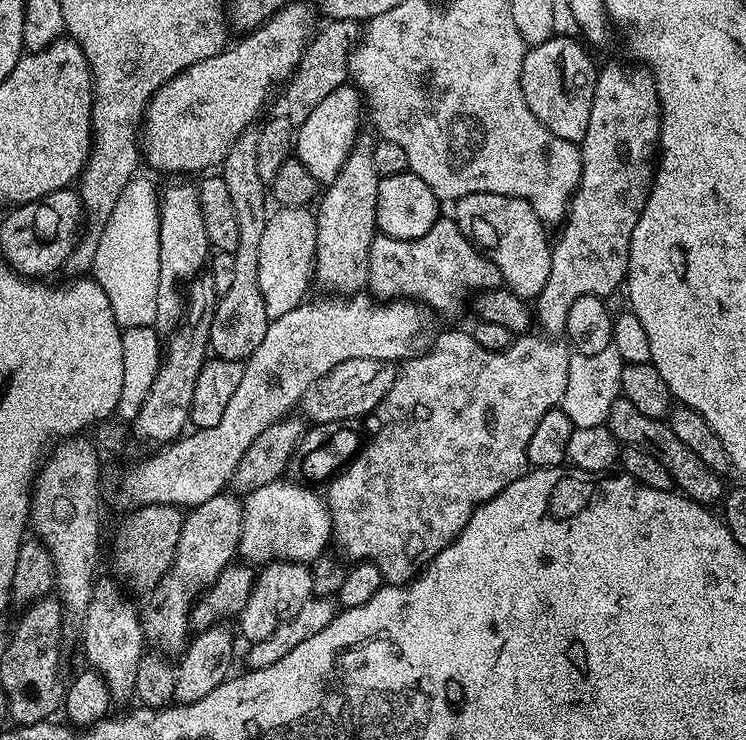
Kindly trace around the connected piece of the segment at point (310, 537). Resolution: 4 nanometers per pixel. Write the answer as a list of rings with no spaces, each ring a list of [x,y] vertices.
[[[281,478],[243,497],[244,517],[240,523],[239,555],[245,561],[293,560],[311,565],[325,555],[332,536],[332,515],[328,501],[315,487],[292,478]]]

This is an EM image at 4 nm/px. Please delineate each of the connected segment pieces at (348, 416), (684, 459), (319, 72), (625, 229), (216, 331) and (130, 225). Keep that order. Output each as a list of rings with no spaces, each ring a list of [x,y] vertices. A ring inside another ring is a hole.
[[[350,358],[350,362],[334,366],[334,370],[327,372],[321,380],[312,385],[302,401],[302,409],[304,408],[305,412],[303,415],[317,424],[335,420],[359,421],[359,416],[374,411],[384,399],[389,399],[397,371],[397,365],[391,360]]]
[[[621,398],[610,406],[606,427],[612,431],[621,445],[637,448],[658,458],[658,462],[662,462],[662,466],[666,466],[673,485],[683,495],[689,496],[694,502],[705,506],[716,506],[721,503],[726,492],[726,484],[720,481],[723,479],[717,473],[710,471],[700,461],[698,454],[694,454],[694,450],[690,450],[674,435],[674,430],[670,430],[670,426],[664,420],[655,420],[642,414],[642,410],[638,410],[638,406]]]
[[[328,20],[320,33],[313,35],[308,41],[300,64],[292,73],[291,80],[287,81],[284,92],[284,104],[288,120],[298,126],[310,118],[310,113],[326,94],[338,90],[349,79],[348,57],[352,54],[354,45],[362,35],[362,28],[355,20]],[[288,88],[288,89],[287,89]]]
[[[608,64],[599,69],[596,73],[596,85],[594,86],[594,102],[590,106],[590,126],[586,126],[586,134],[584,139],[579,141],[580,149],[580,181],[576,186],[572,198],[568,202],[567,213],[559,225],[560,237],[555,237],[552,244],[552,265],[550,266],[550,278],[546,278],[546,286],[542,286],[540,295],[534,300],[534,316],[535,319],[541,320],[548,328],[563,329],[564,319],[570,310],[570,306],[574,306],[574,302],[583,296],[598,296],[605,298],[612,292],[617,291],[625,283],[628,274],[628,255],[630,254],[630,238],[634,226],[638,226],[638,218],[642,214],[642,210],[648,201],[648,195],[652,189],[652,178],[654,175],[654,161],[658,156],[658,145],[660,142],[660,99],[656,93],[656,80],[652,73],[643,66],[635,66],[636,68],[627,68],[624,64]]]
[[[249,130],[236,138],[230,146],[222,165],[226,190],[234,201],[234,214],[238,214],[238,250],[234,254],[234,279],[230,290],[219,293],[216,309],[208,331],[208,346],[213,357],[222,360],[247,360],[258,342],[266,338],[270,317],[262,302],[262,290],[258,286],[258,242],[262,242],[262,230],[266,230],[269,213],[264,212],[266,182],[258,178],[259,131]]]
[[[137,178],[132,180],[126,190],[114,202],[114,210],[106,222],[98,242],[98,254],[94,254],[91,275],[106,290],[106,298],[110,298],[110,306],[114,310],[114,318],[121,329],[130,327],[146,327],[155,325],[158,314],[158,258],[160,257],[160,202],[158,188],[148,180]]]

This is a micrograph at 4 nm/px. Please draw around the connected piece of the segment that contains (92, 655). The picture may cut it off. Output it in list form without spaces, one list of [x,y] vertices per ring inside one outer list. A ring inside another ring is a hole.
[[[102,580],[95,585],[88,611],[82,617],[84,656],[89,660],[87,663],[104,676],[111,699],[118,702],[127,696],[131,697],[136,691],[138,662],[146,651],[146,637],[144,626],[140,622],[140,612],[120,594],[121,585]]]

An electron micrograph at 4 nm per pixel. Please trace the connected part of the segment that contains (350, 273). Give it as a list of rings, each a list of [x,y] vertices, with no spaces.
[[[361,131],[357,136],[338,178],[323,189],[319,197],[320,209],[315,209],[316,262],[314,280],[329,288],[332,294],[356,294],[368,282],[368,255],[373,236],[377,235],[376,203],[380,175],[374,170],[374,146],[377,137],[371,131]]]

